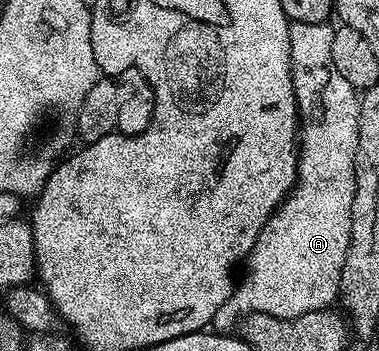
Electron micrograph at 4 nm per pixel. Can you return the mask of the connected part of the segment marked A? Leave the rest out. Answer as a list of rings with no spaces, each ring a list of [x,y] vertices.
[[[290,21],[289,23],[289,54],[291,55],[291,71],[289,74],[293,76],[293,90],[295,91],[295,99],[297,100],[297,112],[299,114],[299,152],[297,154],[297,183],[293,186],[293,192],[282,201],[280,207],[269,216],[269,221],[261,229],[259,239],[255,243],[253,250],[249,252],[247,264],[244,266],[245,274],[240,274],[239,280],[236,282],[233,294],[225,300],[223,307],[219,307],[219,311],[213,316],[212,324],[214,326],[221,325],[224,321],[229,321],[232,317],[240,318],[247,313],[266,313],[267,315],[275,315],[276,317],[298,317],[304,313],[311,311],[319,311],[320,309],[328,309],[338,300],[341,292],[341,268],[345,262],[345,256],[349,250],[349,240],[351,239],[351,207],[355,203],[355,187],[357,186],[357,176],[355,175],[355,151],[359,147],[359,119],[361,118],[361,103],[359,100],[358,90],[351,87],[351,83],[347,83],[347,79],[343,79],[343,75],[339,75],[339,67],[335,67],[335,59],[331,59],[331,43],[333,42],[334,26],[329,23],[299,23],[298,21]]]

